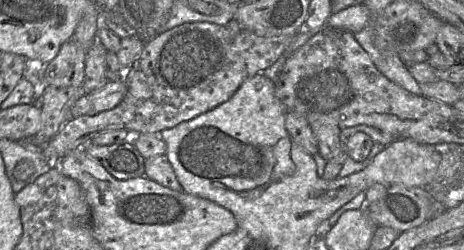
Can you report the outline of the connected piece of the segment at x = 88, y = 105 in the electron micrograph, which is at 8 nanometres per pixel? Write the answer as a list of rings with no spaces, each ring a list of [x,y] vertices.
[[[122,79],[108,81],[102,87],[80,97],[71,108],[71,118],[110,110],[123,100],[126,91]]]

